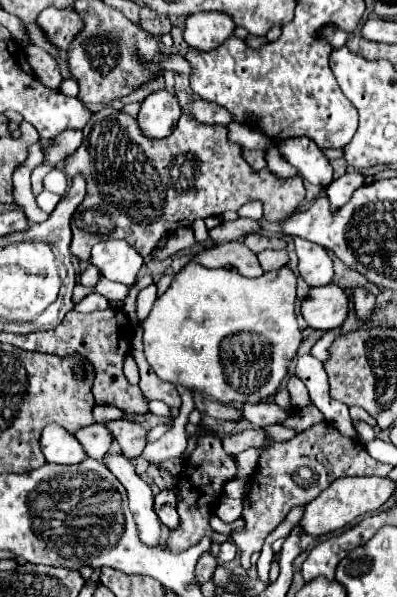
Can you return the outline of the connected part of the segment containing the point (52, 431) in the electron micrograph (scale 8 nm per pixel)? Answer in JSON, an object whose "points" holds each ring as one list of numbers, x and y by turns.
{"points":[[49,424,41,434,41,450,47,462,53,464,79,464,87,458,81,444,57,424]]}

